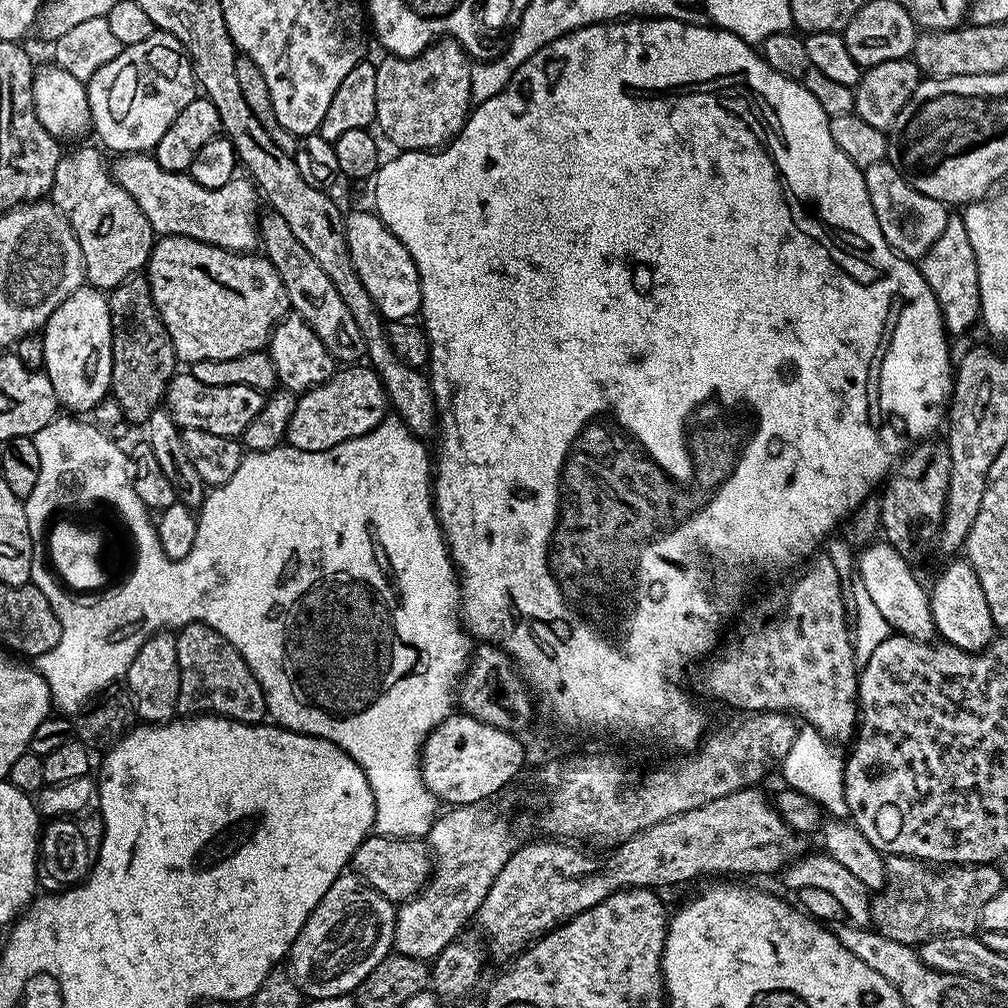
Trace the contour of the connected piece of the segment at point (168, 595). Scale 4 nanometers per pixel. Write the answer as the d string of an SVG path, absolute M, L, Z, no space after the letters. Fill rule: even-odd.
M84 418L68 419L72 420L54 419L50 426L42 426L42 430L38 430L34 438L40 463L38 486L34 486L34 494L30 494L24 501L32 539L31 583L42 590L42 594L46 594L62 626L58 646L34 660L36 671L50 690L55 711L75 714L91 696L115 685L119 681L116 679L119 676L121 679L127 673L140 647L154 633L179 630L197 622L205 624L218 630L218 634L222 634L222 638L226 638L226 642L230 642L230 646L242 654L262 686L268 707L267 715L279 727L334 742L346 750L346 754L350 754L358 766L362 766L374 794L375 835L407 840L427 837L438 816L438 801L420 773L420 749L424 746L424 739L446 717L453 715L454 689L470 659L474 644L462 623L462 593L458 573L456 565L452 563L452 553L448 550L444 531L440 528L440 519L436 516L431 485L434 476L430 471L430 452L424 449L425 441L412 435L402 422L388 418L374 430L358 438L350 438L330 450L311 452L281 446L265 452L248 452L242 458L238 470L234 470L234 478L225 484L215 485L205 495L198 509L198 538L194 538L194 550L190 550L186 558L171 560L166 558L158 542L155 523L151 519L148 521L149 509L145 508L138 494L134 494L129 453L123 452L108 437L111 435L95 423ZM116 568L124 568L124 581L117 588Z

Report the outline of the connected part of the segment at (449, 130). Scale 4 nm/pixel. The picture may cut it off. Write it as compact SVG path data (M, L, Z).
M443 37L433 43L430 47L423 51L422 54L416 56L394 56L386 54L382 56L382 60L377 61L377 67L375 73L377 75L377 93L375 95L375 114L376 114L376 126L380 128L381 132L386 136L387 140L394 144L399 151L429 151L434 150L448 143L451 143L453 137L457 135L464 128L464 124L468 119L472 105L472 90L470 83L472 81L472 66L473 61L471 56L465 51L465 49L456 40L451 37Z

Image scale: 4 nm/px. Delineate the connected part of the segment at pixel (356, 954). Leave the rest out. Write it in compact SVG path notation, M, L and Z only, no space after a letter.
M342 874L314 906L286 957L292 981L308 1000L355 993L356 987L393 951L397 905L355 874Z

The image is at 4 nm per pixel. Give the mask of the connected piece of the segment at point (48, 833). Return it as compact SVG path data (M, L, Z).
M80 814L75 818L52 818L43 825L38 853L38 884L45 893L63 892L86 879L94 865L104 837L104 821L99 815Z

